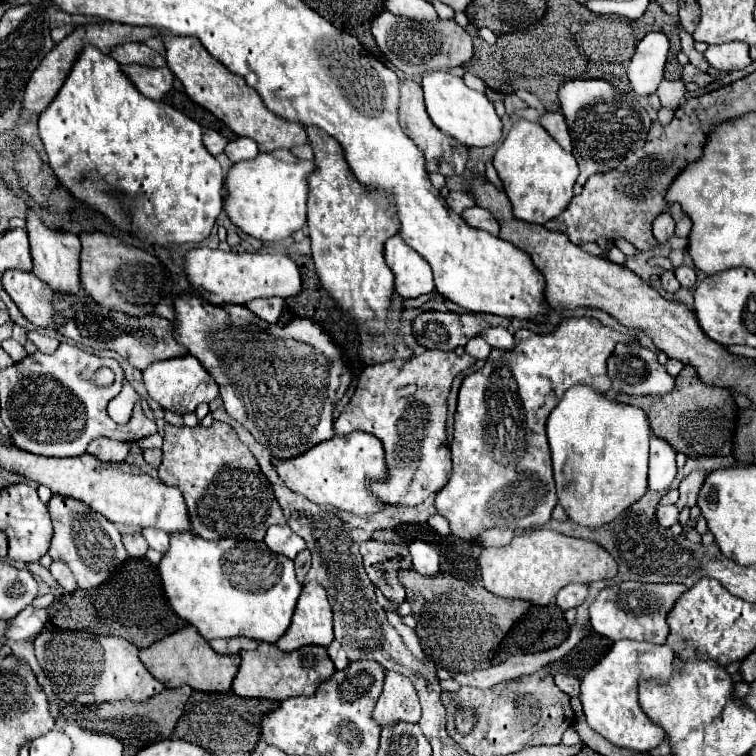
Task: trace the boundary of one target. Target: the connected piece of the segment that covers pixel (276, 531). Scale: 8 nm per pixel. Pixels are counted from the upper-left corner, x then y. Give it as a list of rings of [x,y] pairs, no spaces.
[[[274,525],[268,529],[266,537],[264,537],[264,543],[276,551],[276,553],[282,553],[286,555],[288,559],[294,559],[302,549],[306,549],[306,543],[302,537],[294,535],[290,531],[290,527],[286,525]]]

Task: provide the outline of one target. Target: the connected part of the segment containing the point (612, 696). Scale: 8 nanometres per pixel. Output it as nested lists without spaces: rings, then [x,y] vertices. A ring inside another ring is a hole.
[[[616,641],[608,655],[582,677],[580,701],[584,705],[588,725],[616,747],[634,749],[640,753],[648,753],[658,747],[666,739],[666,733],[642,711],[638,703],[638,681],[668,681],[672,674],[672,659],[674,651],[666,643],[656,645],[640,641]]]

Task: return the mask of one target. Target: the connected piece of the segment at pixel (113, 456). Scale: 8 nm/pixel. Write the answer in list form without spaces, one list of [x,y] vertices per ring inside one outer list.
[[[94,439],[86,453],[98,457],[100,461],[110,461],[110,463],[120,463],[126,459],[128,455],[128,449],[130,449],[130,443],[118,443],[118,441],[112,441],[112,439]]]

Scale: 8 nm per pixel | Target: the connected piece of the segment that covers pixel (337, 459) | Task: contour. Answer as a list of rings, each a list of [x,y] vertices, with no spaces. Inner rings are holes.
[[[354,431],[342,437],[334,435],[330,441],[322,441],[298,457],[290,459],[270,457],[270,463],[278,471],[278,477],[284,481],[288,489],[310,497],[310,501],[314,503],[334,505],[336,509],[350,511],[356,515],[370,515],[386,507],[384,503],[378,503],[374,495],[368,493],[370,479],[386,477],[382,443],[370,433]]]

